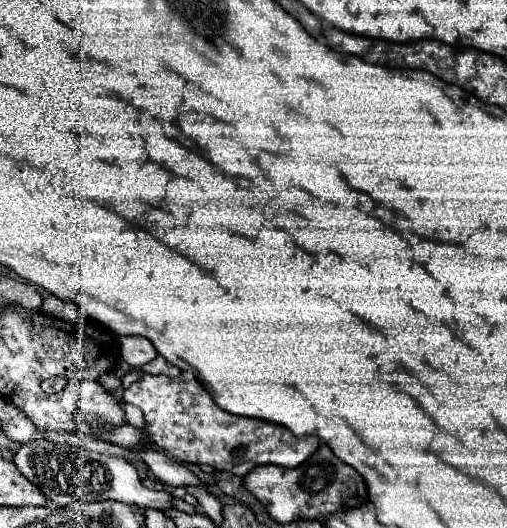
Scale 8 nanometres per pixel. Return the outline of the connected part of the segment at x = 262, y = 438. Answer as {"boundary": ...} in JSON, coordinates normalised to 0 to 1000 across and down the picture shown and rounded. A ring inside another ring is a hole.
{"boundary":[[[379,705],[361,706],[351,716],[280,708],[280,716],[245,742],[245,758],[280,777],[296,837],[331,864],[371,879],[410,879],[426,890],[485,902],[513,879],[584,886],[631,845],[619,822],[588,830],[552,803],[477,792],[434,777],[387,712]]]}

